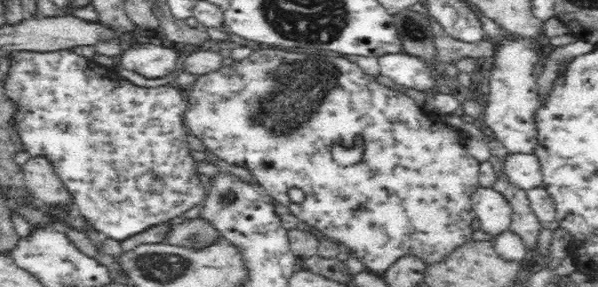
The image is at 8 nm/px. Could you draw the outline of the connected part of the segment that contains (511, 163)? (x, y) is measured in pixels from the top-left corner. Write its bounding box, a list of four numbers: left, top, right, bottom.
[501,152,543,192]

